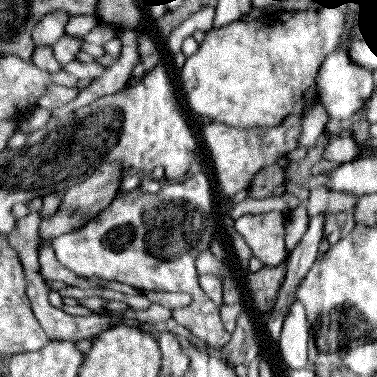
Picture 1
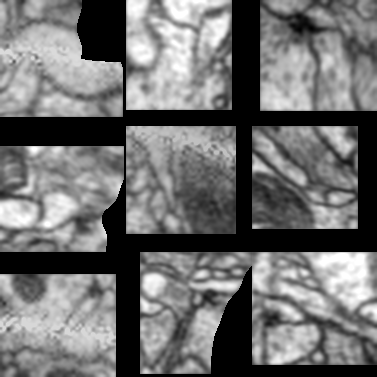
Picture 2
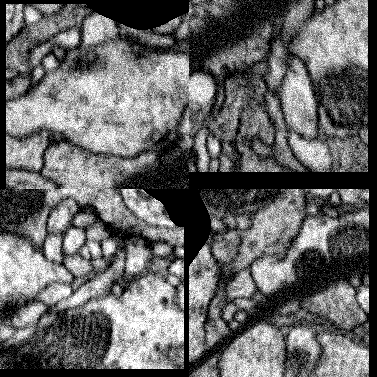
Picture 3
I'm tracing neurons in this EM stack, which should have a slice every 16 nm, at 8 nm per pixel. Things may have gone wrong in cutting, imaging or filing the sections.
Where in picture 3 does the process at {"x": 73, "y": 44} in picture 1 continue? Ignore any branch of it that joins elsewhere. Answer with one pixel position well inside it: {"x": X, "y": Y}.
{"x": 76, "y": 238}

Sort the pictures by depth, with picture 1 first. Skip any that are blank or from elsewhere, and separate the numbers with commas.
1, 2, 3

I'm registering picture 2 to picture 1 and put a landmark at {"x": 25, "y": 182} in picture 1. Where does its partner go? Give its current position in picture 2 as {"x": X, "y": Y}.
{"x": 227, "y": 219}

